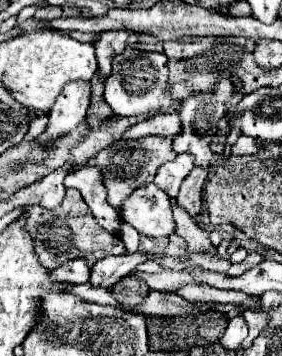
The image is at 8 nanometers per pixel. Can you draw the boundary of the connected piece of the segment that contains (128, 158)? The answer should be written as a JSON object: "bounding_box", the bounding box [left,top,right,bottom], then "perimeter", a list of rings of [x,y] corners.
{"bounding_box":[95,137,177,209],"perimeter":[[[141,137],[141,139],[127,139],[117,141],[105,149],[105,153],[99,153],[95,157],[95,163],[105,169],[105,187],[107,187],[107,201],[111,207],[119,209],[123,199],[131,195],[131,191],[147,185],[153,181],[157,169],[165,161],[173,161],[177,153],[173,153],[171,137]]]}

